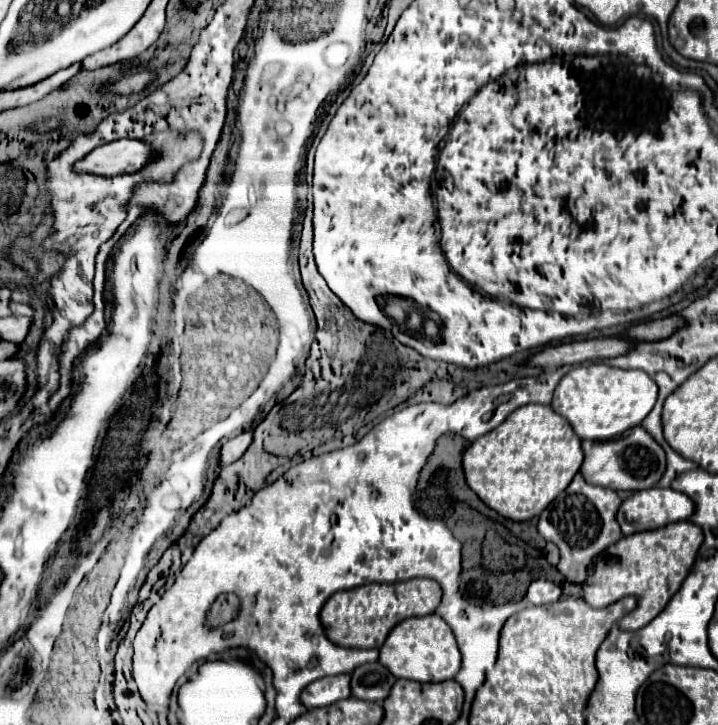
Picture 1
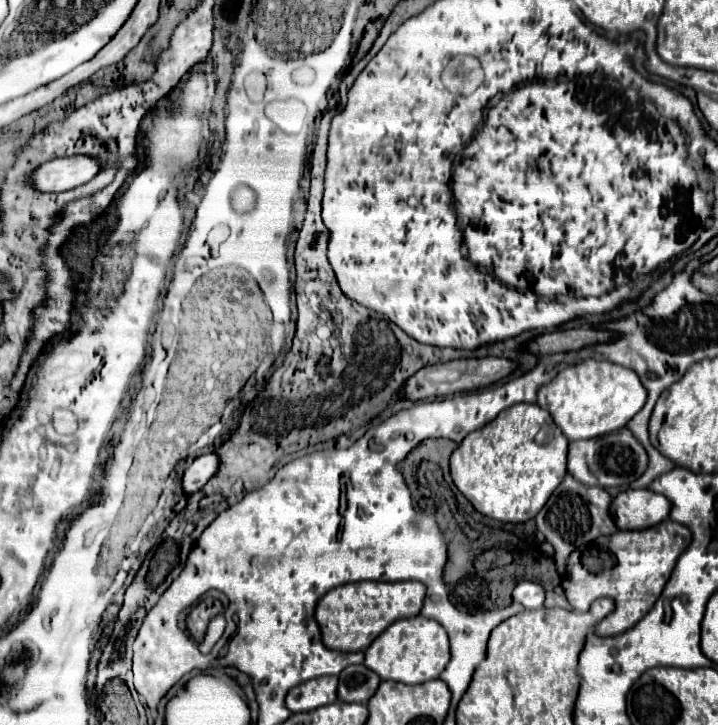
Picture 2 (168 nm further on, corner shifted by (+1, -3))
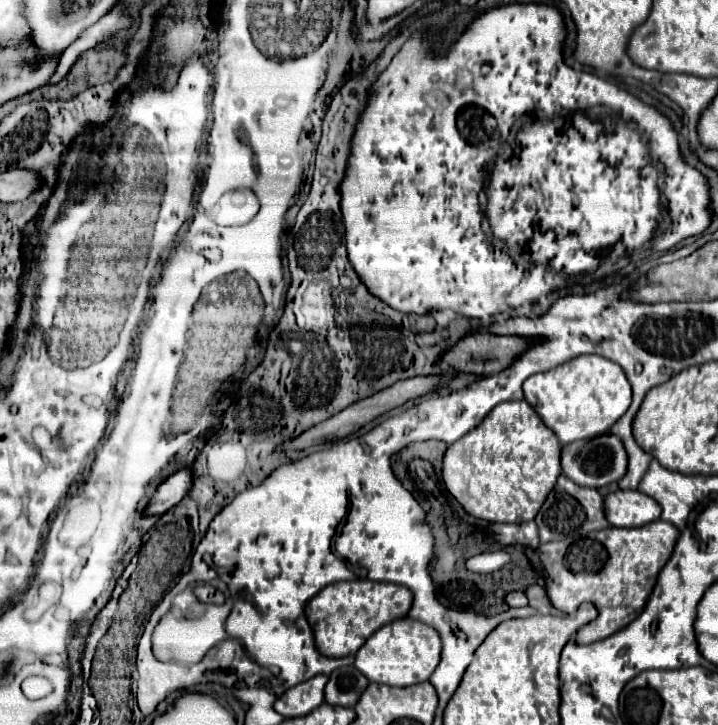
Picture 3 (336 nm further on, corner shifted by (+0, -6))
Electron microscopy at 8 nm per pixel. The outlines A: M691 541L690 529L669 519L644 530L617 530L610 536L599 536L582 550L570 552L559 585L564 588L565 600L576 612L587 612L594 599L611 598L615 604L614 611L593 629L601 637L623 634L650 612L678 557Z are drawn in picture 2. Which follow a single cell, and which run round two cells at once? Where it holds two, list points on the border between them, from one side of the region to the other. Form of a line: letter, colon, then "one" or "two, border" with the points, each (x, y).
A: one

